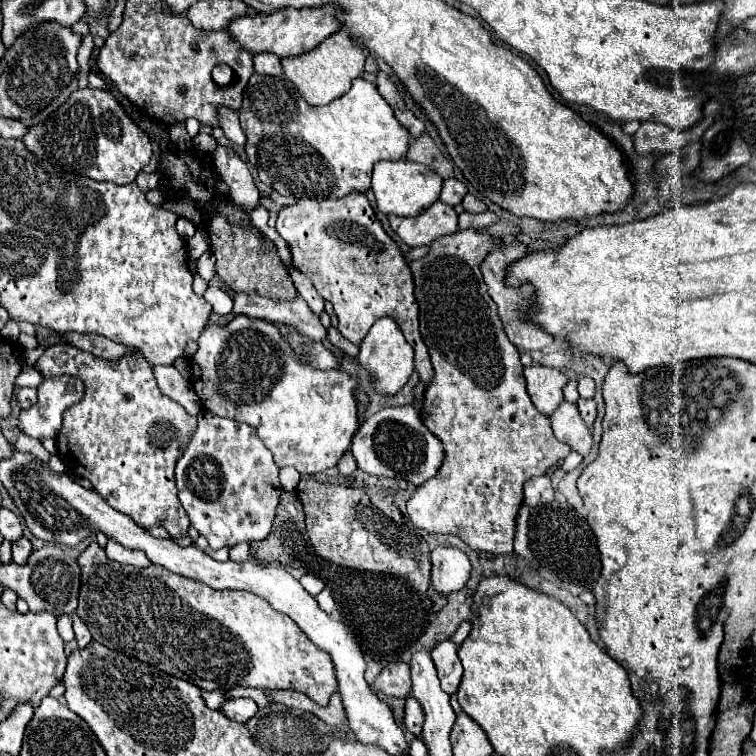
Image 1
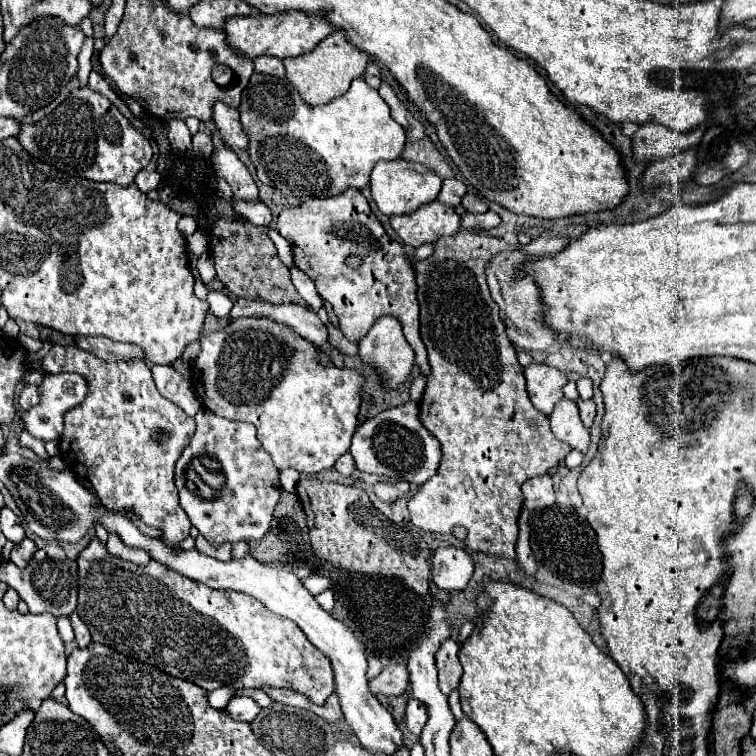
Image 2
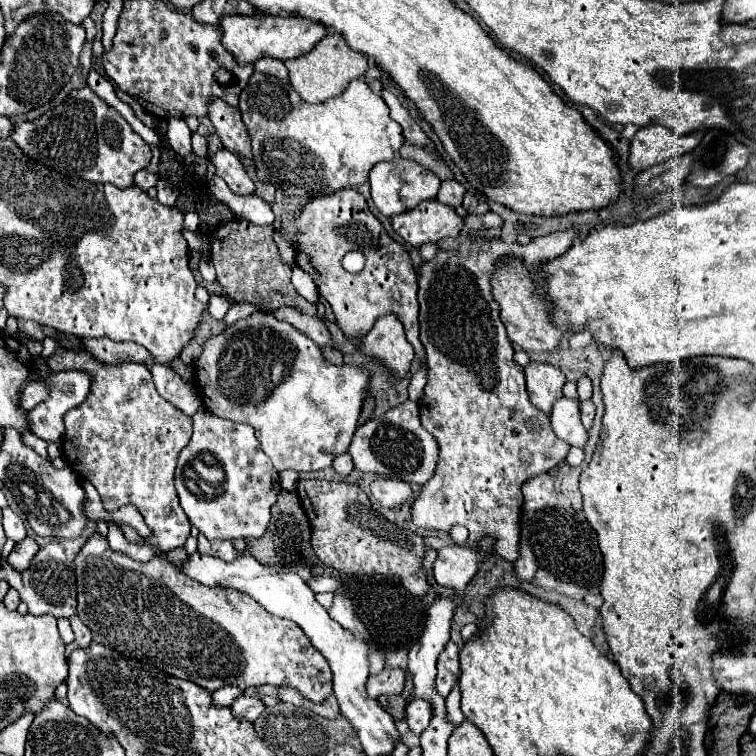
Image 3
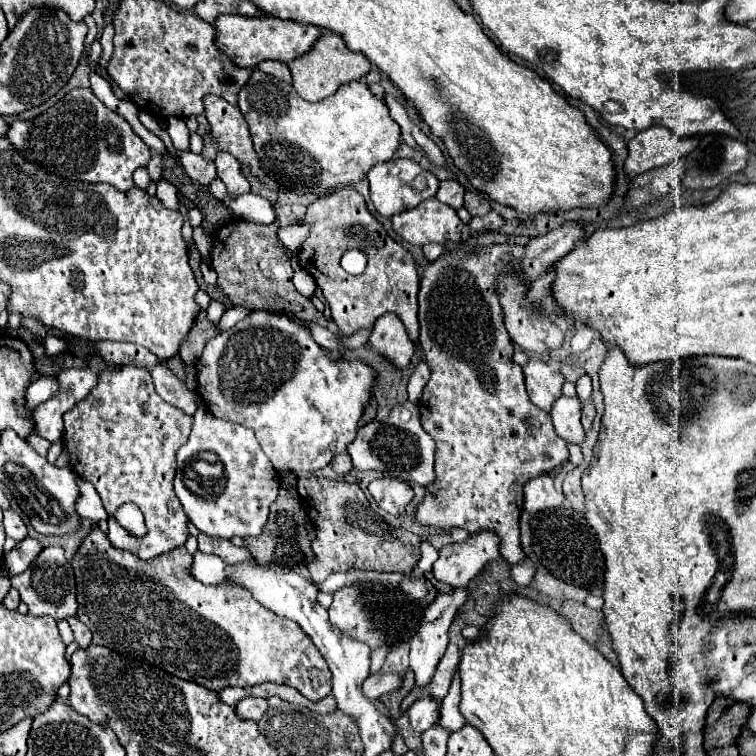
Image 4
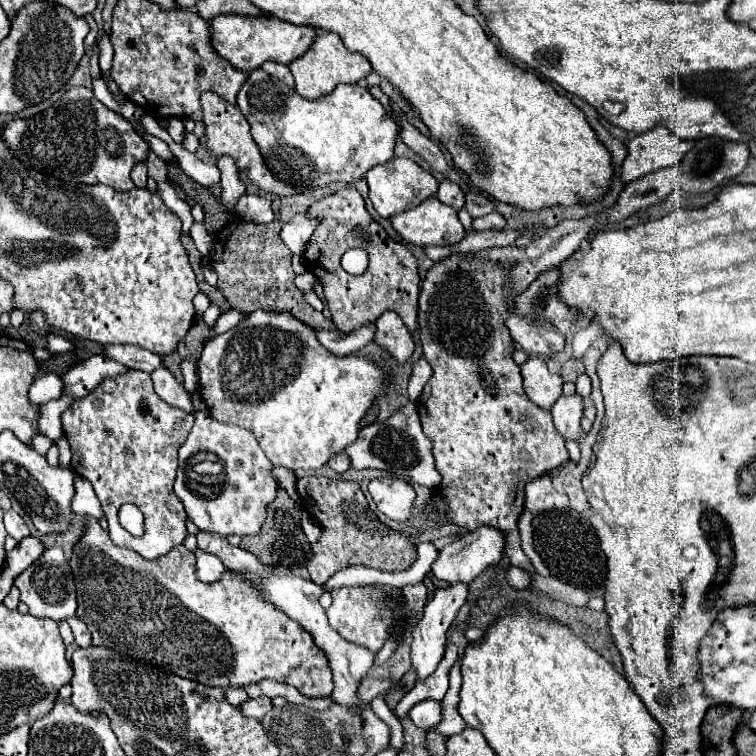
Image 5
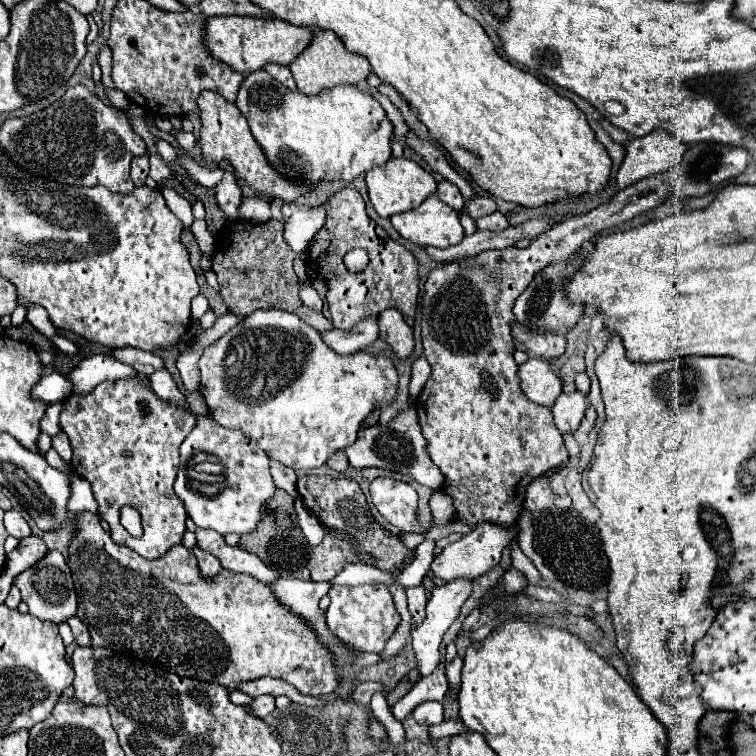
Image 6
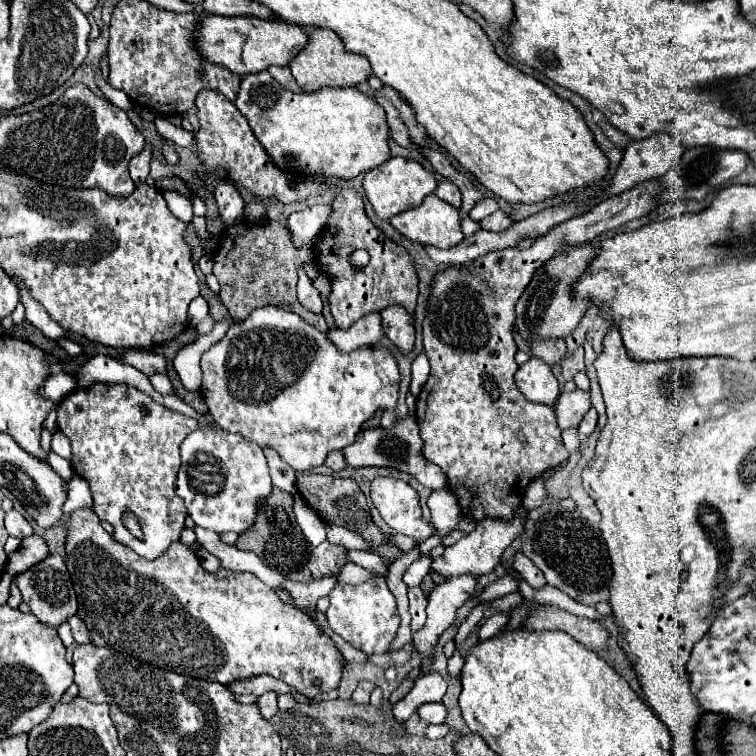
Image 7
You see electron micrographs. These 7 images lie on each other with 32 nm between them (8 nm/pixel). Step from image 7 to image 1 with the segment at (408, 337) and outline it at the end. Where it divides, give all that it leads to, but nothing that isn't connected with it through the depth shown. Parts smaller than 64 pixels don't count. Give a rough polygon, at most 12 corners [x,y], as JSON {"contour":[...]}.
{"contour":[[392,318],[364,338],[358,362],[394,396],[414,372],[412,346]]}

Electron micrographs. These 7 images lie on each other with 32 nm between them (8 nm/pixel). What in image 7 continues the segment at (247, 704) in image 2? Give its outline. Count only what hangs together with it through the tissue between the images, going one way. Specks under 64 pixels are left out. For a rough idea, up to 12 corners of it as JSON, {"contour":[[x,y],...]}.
{"contour":[[274,692],[256,700],[260,714],[266,720],[278,710]]}

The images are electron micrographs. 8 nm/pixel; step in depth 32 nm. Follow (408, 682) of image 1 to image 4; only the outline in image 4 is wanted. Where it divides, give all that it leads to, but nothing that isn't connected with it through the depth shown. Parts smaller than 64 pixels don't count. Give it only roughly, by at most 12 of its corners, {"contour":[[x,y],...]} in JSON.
{"contour":[[372,674],[364,682],[370,700],[400,690],[402,676]]}

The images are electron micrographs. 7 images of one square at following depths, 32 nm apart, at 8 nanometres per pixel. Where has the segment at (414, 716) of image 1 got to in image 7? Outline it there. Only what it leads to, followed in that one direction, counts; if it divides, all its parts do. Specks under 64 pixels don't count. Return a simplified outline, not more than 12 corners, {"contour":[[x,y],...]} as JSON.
{"contour":[[442,702],[422,704],[416,714],[426,724],[442,724],[446,708]]}

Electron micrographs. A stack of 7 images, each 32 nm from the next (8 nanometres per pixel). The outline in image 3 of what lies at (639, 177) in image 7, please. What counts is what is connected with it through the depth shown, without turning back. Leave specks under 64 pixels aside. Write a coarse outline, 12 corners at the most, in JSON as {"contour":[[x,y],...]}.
{"contour":[[660,124],[630,142],[630,166],[644,170],[700,144],[702,130],[680,136]]}

